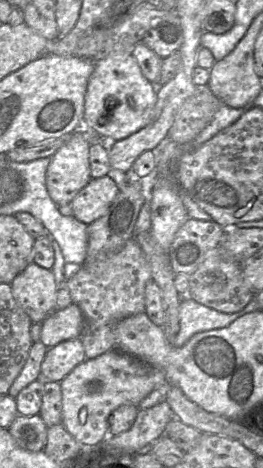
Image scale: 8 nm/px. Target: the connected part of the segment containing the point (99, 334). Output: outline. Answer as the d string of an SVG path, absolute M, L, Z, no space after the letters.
M135 238L129 240L118 252L104 260L85 260L80 269L65 285L73 304L76 304L84 317L81 340L85 360L94 359L116 347L115 327L124 318L145 312L145 286L152 279L149 263Z

